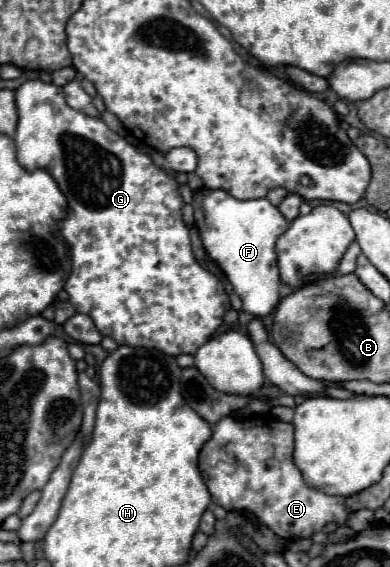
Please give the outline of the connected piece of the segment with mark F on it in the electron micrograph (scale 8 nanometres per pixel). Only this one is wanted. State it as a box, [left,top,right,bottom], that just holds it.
[194,189,288,317]

